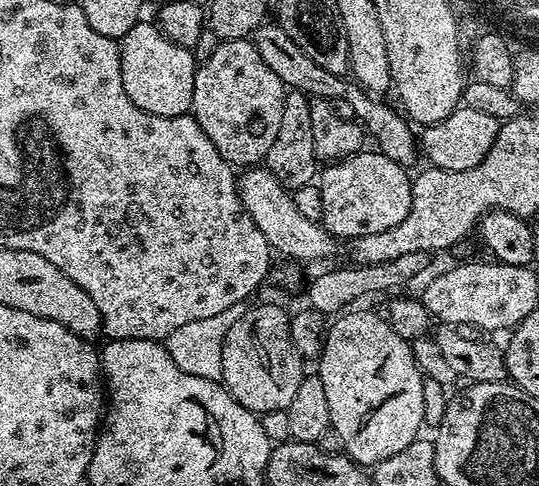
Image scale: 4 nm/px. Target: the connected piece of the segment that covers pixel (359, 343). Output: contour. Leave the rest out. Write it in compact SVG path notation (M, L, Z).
M341 312L329 324L324 350L320 352L318 358L318 364L320 364L318 375L322 379L322 388L326 391L326 400L330 407L330 427L336 432L338 439L342 439L343 452L361 467L374 467L382 459L390 459L390 455L398 455L398 451L402 451L402 447L410 447L410 443L421 436L420 424L424 421L424 385L426 386L426 378L414 363L411 344L391 329L391 323L388 320L381 314L379 317L376 313L352 312Z

